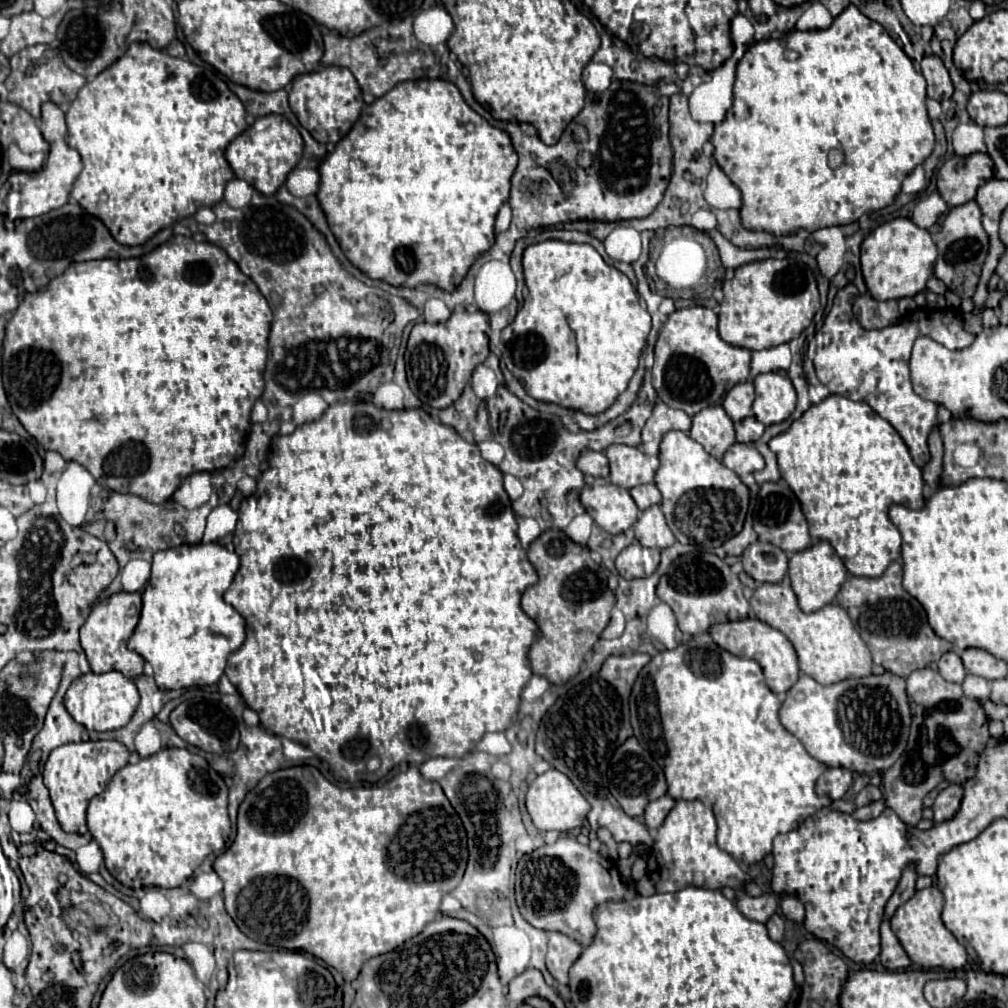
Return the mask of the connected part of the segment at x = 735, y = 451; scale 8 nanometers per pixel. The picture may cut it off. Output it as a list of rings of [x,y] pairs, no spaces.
[[[733,444],[725,456],[723,456],[723,464],[733,470],[735,474],[739,476],[745,476],[745,474],[751,474],[751,472],[757,472],[765,466],[763,462],[763,456],[755,450],[753,444]]]

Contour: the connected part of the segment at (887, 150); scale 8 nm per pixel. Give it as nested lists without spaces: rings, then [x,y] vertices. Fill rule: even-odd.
[[[857,6],[845,8],[833,20],[833,24],[825,30],[809,30],[809,32],[793,30],[793,32],[785,34],[779,40],[769,38],[769,40],[753,42],[737,64],[737,80],[735,80],[733,94],[735,94],[733,96],[733,106],[727,112],[725,120],[715,124],[711,144],[715,146],[713,158],[717,160],[721,170],[729,176],[729,180],[741,190],[743,206],[741,206],[739,212],[741,212],[741,222],[747,230],[765,230],[765,232],[775,234],[775,236],[785,236],[785,234],[793,234],[797,230],[813,232],[817,228],[851,224],[867,212],[881,210],[881,208],[889,206],[895,200],[895,196],[899,194],[901,182],[905,180],[905,176],[911,174],[915,166],[923,164],[923,160],[933,152],[933,146],[935,146],[933,126],[931,126],[931,120],[927,116],[927,82],[923,78],[923,74],[913,68],[913,62],[895,44],[895,40],[877,22],[865,18],[857,10]],[[785,50],[795,50],[799,54],[799,58],[797,60],[787,60]],[[835,148],[843,152],[843,164],[837,166],[837,168],[831,168],[829,166],[829,154]]]

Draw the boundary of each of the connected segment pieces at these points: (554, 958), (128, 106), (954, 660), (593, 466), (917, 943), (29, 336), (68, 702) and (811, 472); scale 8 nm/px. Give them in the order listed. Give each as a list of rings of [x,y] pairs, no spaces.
[[[561,932],[549,934],[547,970],[559,984],[567,984],[567,970],[579,958],[581,950],[583,950],[583,946],[569,936],[565,936]]]
[[[133,42],[115,64],[111,64],[107,70],[103,70],[99,76],[95,76],[91,82],[87,82],[77,92],[77,98],[71,102],[71,106],[67,110],[67,144],[71,148],[75,148],[83,160],[83,170],[71,188],[71,198],[77,200],[79,206],[87,214],[99,218],[109,228],[109,232],[113,234],[113,238],[119,244],[125,244],[125,246],[145,244],[159,230],[171,226],[173,222],[177,222],[185,216],[195,214],[203,206],[213,206],[223,198],[225,184],[235,178],[231,166],[225,160],[225,148],[245,128],[247,128],[247,122],[245,122],[245,108],[243,108],[241,100],[229,90],[229,86],[213,70],[201,68],[189,60],[183,60],[183,58],[173,58],[163,50],[151,48],[147,42]]]
[[[947,652],[947,654],[943,654],[941,660],[937,662],[937,666],[939,666],[939,674],[941,674],[945,680],[957,682],[957,684],[961,684],[961,682],[965,680],[965,674],[967,674],[967,672],[965,672],[963,662],[961,662],[961,658],[959,658],[957,652]]]
[[[587,450],[579,456],[577,460],[577,468],[585,474],[585,476],[593,476],[593,478],[607,478],[609,476],[609,462],[607,456],[603,452],[595,452],[595,450]]]
[[[937,886],[917,890],[913,898],[909,898],[903,906],[899,906],[891,918],[891,928],[895,930],[903,950],[911,958],[913,964],[923,968],[945,968],[957,970],[963,968],[967,962],[965,948],[955,940],[955,936],[945,928],[941,922],[941,908],[943,908],[943,894]]]
[[[171,236],[165,244],[141,258],[91,260],[73,262],[69,270],[53,278],[47,286],[33,294],[25,294],[23,302],[5,328],[3,342],[3,386],[13,414],[25,430],[45,448],[59,452],[65,460],[85,466],[97,484],[123,494],[135,494],[147,502],[161,504],[171,498],[183,478],[193,472],[215,472],[227,468],[245,452],[247,432],[251,428],[251,408],[263,394],[263,370],[267,360],[267,336],[271,324],[271,308],[253,280],[241,274],[239,266],[215,244],[197,242],[187,236]]]
[[[105,672],[105,674],[83,674],[71,682],[65,694],[65,708],[73,716],[75,722],[83,724],[87,730],[107,732],[125,726],[133,712],[137,710],[139,694],[133,680],[125,678],[121,672]]]
[[[831,394],[823,402],[805,410],[789,430],[771,438],[769,448],[777,454],[781,478],[801,502],[811,538],[829,542],[849,574],[871,578],[881,576],[889,562],[901,556],[901,534],[889,520],[887,510],[891,504],[921,508],[925,482],[921,478],[921,468],[911,460],[909,448],[887,420],[877,416],[865,402],[853,402],[845,396]]]

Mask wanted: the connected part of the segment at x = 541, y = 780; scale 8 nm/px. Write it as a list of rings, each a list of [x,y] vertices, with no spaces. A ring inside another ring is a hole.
[[[549,768],[545,774],[537,776],[527,790],[527,812],[533,820],[533,824],[539,830],[557,830],[557,832],[567,832],[573,828],[583,826],[583,820],[587,816],[587,812],[591,810],[589,802],[585,800],[585,796],[573,786],[573,782],[561,774],[555,768]]]

